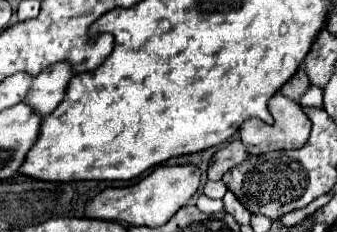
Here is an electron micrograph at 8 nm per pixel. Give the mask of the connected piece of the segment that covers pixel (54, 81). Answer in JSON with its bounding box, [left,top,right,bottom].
[27,63,75,115]

